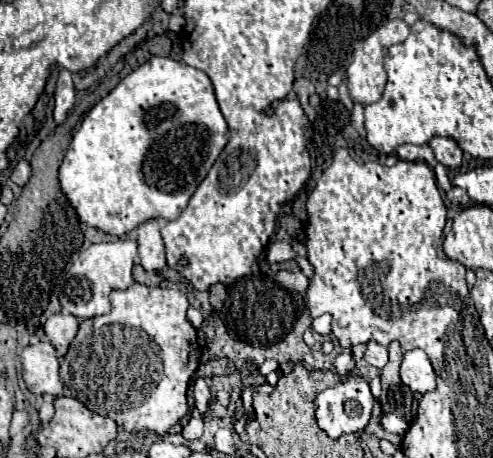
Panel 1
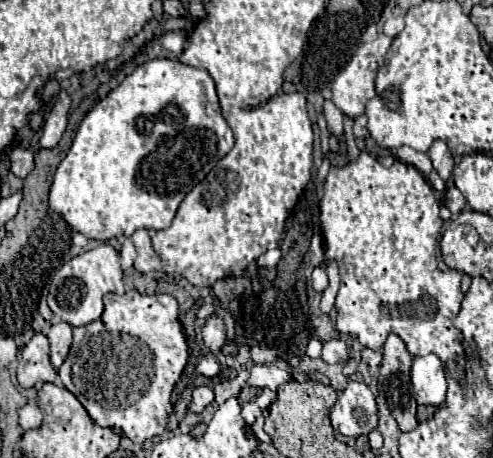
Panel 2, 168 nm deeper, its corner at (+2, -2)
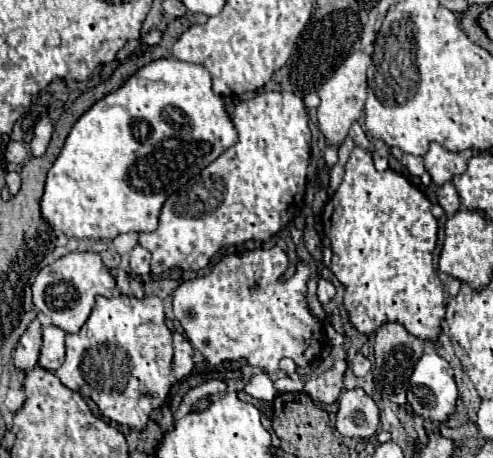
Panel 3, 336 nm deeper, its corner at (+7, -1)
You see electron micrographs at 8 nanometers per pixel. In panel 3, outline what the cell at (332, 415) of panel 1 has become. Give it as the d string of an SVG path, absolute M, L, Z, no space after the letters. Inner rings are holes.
M345 389L339 395L335 427L343 437L369 439L379 425L379 409L363 389Z

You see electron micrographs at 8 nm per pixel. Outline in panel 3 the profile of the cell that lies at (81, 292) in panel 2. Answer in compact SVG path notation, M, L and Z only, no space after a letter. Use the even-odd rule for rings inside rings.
M75 251L39 271L33 283L33 303L41 313L51 317L53 325L61 327L67 333L77 333L89 319L95 307L95 297L111 297L113 289L115 279L103 265L101 255L95 251Z

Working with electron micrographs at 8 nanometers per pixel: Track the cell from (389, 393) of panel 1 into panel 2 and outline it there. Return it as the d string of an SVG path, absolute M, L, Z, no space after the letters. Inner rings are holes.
M390 334L384 342L384 358L378 374L378 390L384 392L386 404L394 414L402 432L414 430L416 420L416 402L410 390L410 362L412 354L406 350L406 344Z

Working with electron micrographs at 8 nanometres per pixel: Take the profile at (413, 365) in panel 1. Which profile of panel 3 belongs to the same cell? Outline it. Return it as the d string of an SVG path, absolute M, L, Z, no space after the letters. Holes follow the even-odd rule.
M435 351L423 353L419 363L413 369L413 375L409 379L409 391L407 391L407 401L413 407L415 415L425 417L425 419L433 419L433 421L445 421L453 409L455 409L455 401L457 401L457 383L453 379L453 371L449 367L449 363L437 355Z

